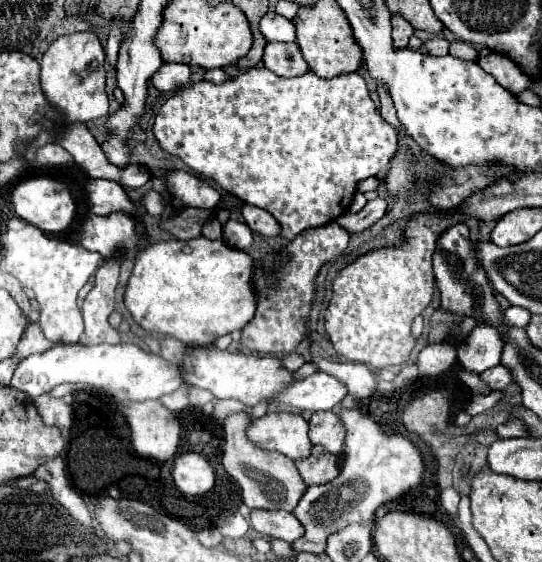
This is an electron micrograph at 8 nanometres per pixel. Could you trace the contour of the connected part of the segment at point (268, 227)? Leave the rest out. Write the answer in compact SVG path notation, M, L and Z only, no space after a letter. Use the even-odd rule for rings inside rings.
M244 205L242 207L242 217L244 217L244 221L248 223L248 227L252 231L256 231L256 233L260 233L264 237L278 237L280 235L280 227L278 227L276 219L268 211L264 211L260 207Z

